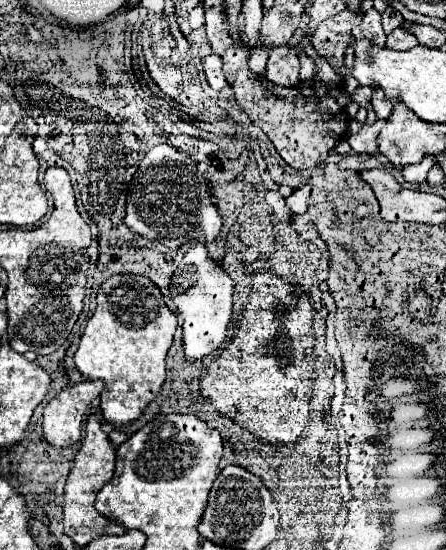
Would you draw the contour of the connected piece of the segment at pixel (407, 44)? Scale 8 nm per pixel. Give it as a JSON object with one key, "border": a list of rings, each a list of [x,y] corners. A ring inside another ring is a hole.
{"border":[[[395,28],[389,36],[387,36],[387,42],[385,46],[387,48],[395,48],[395,50],[411,50],[413,46],[417,46],[417,38],[409,32],[405,32],[403,28]]]}

